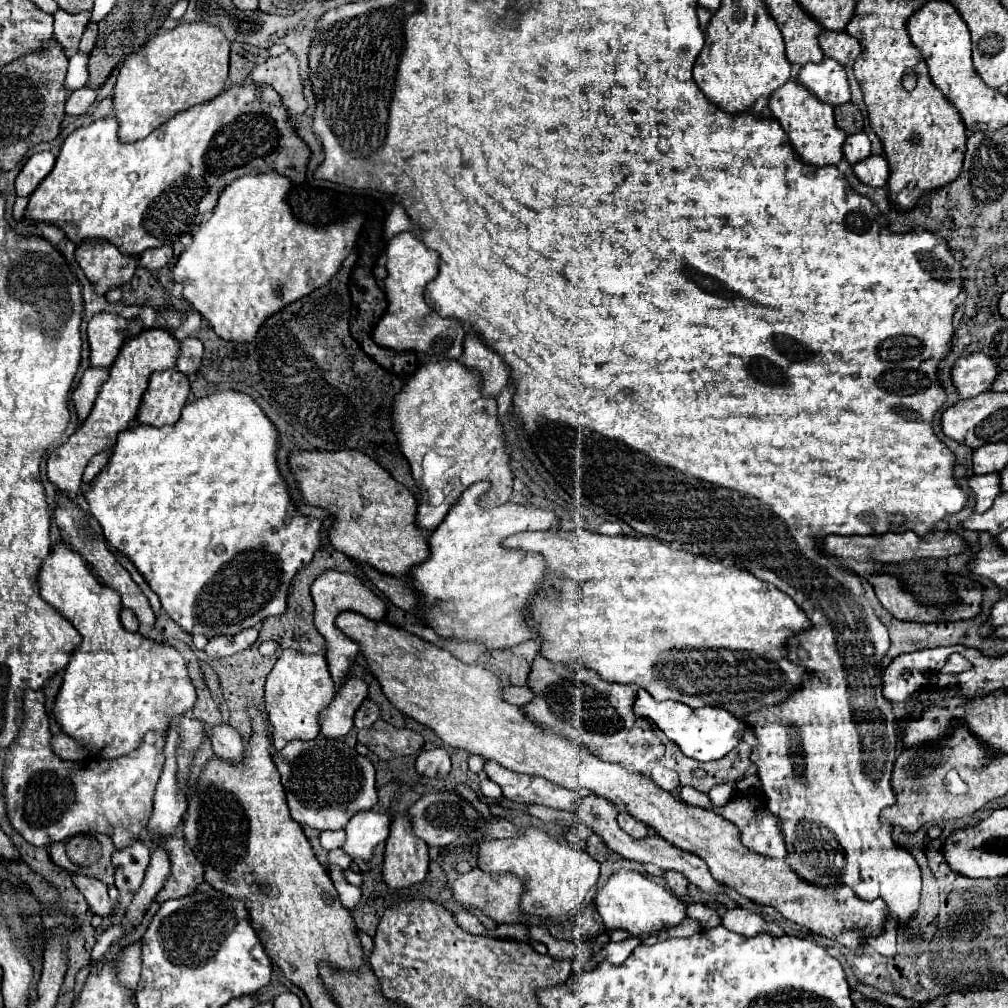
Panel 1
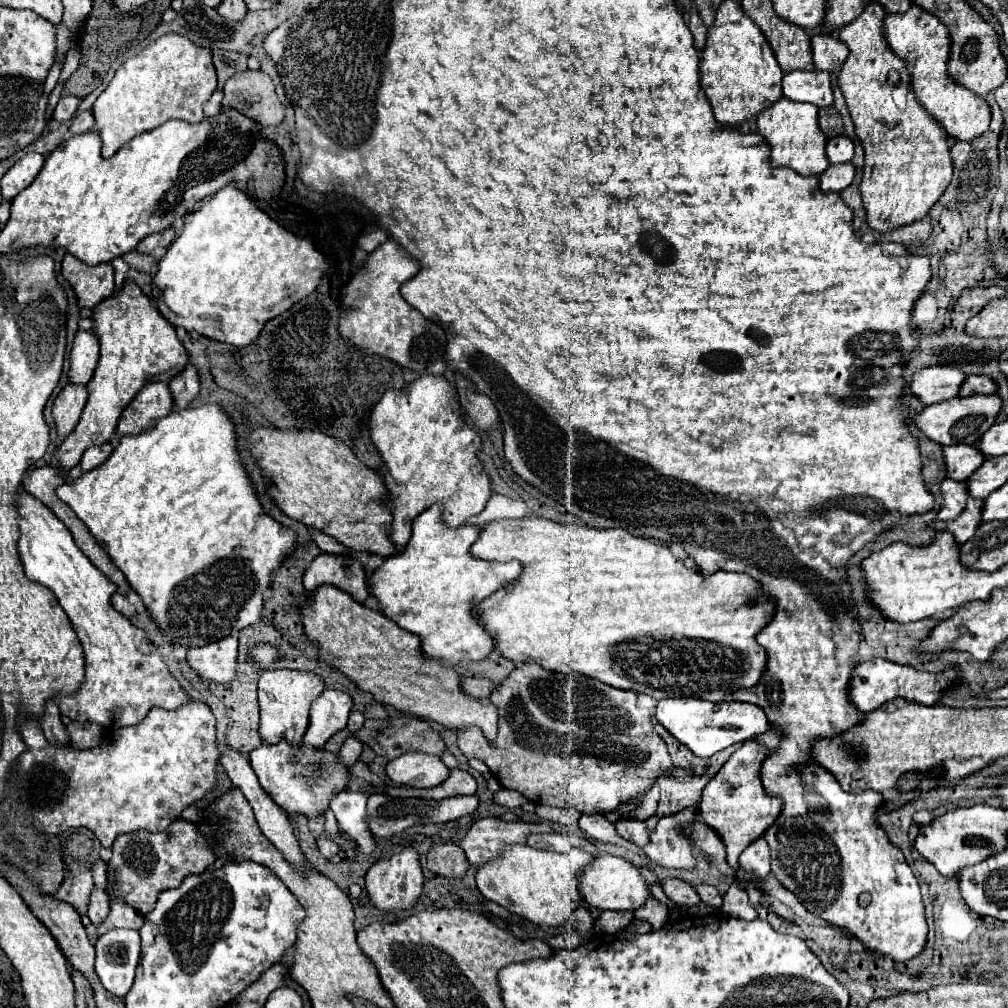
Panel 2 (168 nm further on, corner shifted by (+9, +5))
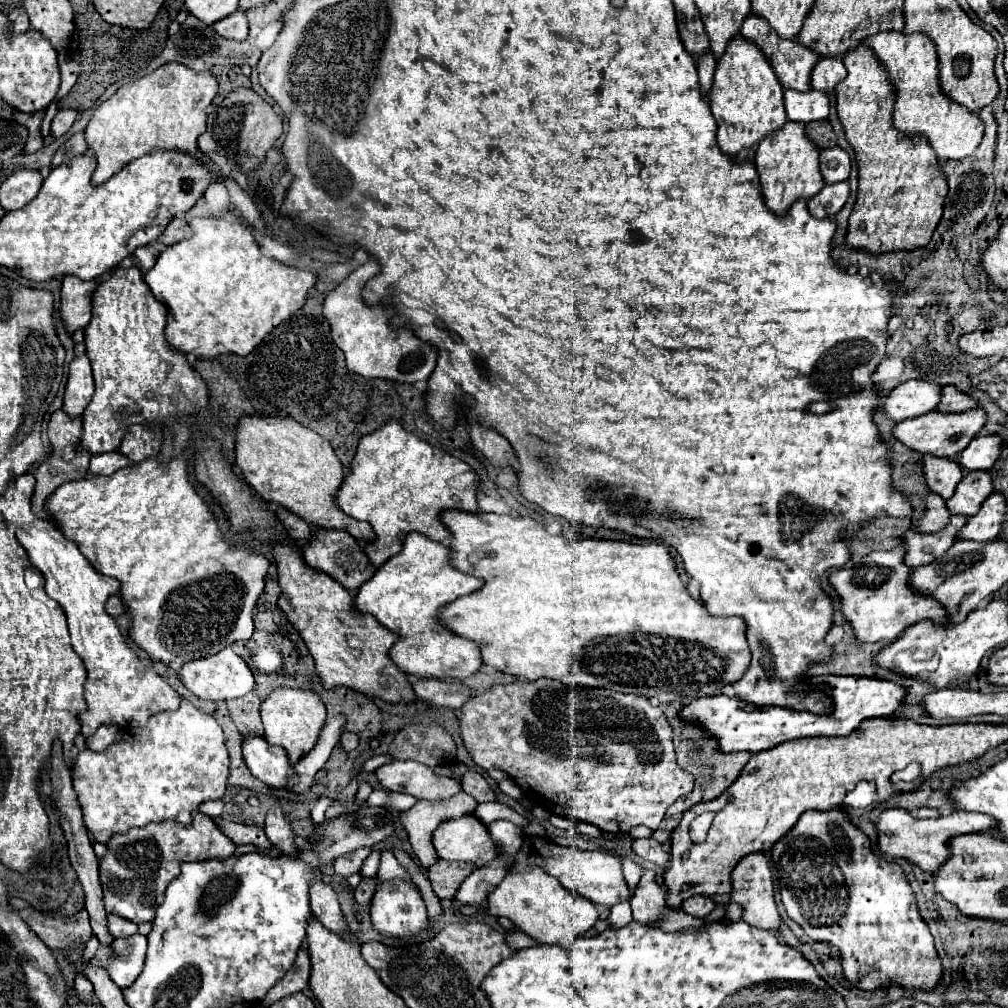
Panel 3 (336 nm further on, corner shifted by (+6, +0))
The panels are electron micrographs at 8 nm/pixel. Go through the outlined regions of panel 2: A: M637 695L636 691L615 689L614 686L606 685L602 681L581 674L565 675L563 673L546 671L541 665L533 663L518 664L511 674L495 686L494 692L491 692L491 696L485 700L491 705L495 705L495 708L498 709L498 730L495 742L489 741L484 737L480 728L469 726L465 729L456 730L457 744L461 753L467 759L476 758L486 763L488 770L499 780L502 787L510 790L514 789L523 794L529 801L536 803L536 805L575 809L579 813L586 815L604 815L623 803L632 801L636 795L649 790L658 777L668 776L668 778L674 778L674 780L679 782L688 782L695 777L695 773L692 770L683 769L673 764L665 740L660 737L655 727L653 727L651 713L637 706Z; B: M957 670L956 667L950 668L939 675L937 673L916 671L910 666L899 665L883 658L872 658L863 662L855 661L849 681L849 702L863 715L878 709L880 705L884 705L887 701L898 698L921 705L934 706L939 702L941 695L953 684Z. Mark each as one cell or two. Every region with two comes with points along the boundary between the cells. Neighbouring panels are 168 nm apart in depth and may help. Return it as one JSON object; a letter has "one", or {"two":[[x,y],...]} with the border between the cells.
{"A":"one","B":"one"}

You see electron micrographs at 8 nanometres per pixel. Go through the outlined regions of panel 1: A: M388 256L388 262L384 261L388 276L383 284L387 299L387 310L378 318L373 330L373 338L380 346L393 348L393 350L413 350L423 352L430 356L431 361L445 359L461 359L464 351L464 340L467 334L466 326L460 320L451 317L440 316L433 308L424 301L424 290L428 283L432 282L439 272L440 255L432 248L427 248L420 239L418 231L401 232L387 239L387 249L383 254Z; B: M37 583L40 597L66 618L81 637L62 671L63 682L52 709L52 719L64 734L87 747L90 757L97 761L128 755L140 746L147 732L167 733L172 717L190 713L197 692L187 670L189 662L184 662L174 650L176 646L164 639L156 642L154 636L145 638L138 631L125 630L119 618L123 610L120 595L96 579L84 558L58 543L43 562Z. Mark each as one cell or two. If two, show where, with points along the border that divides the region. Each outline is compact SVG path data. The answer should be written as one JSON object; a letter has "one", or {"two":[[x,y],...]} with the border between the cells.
{"A":"one","B":"one"}

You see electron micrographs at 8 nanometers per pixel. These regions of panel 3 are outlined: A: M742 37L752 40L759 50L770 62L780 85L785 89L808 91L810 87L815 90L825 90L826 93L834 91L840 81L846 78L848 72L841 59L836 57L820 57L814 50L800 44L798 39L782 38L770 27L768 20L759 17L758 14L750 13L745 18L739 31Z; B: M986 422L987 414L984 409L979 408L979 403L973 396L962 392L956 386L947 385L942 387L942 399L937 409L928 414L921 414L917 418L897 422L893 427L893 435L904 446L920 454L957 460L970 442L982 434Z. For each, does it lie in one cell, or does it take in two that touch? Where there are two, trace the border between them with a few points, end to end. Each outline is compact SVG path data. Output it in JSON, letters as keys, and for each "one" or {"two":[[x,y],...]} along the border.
{"A":{"two":[[820,57],[811,69],[809,77],[811,86]]},"B":{"two":[[978,407],[968,408],[963,411],[942,411],[936,409]]}}

